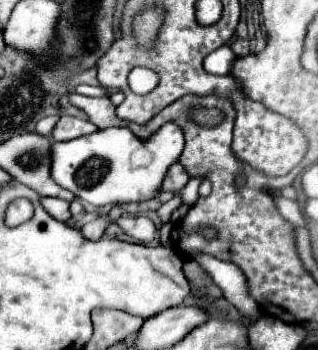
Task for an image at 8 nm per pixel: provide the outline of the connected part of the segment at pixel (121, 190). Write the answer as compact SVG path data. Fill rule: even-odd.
M166 123L148 141L140 141L126 127L110 127L86 137L66 143L50 145L52 179L72 191L76 197L102 207L140 203L158 195L158 189L172 163L178 161L184 149L184 135L180 125Z

